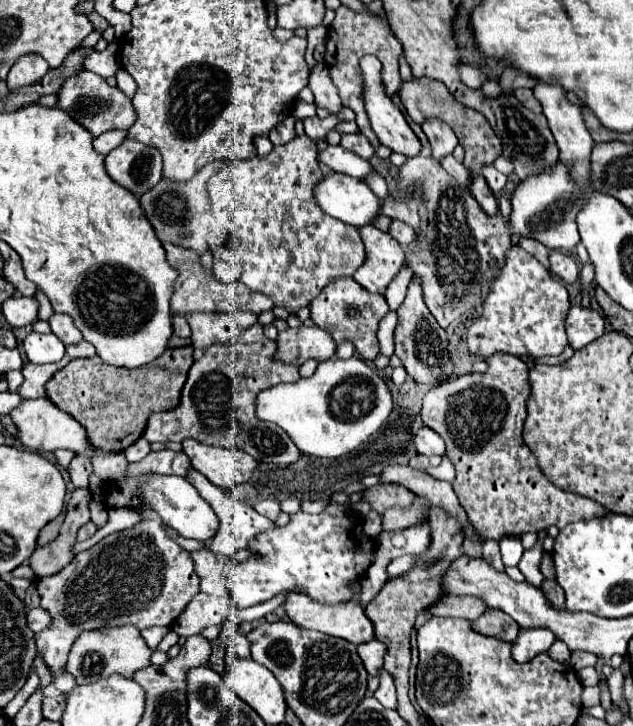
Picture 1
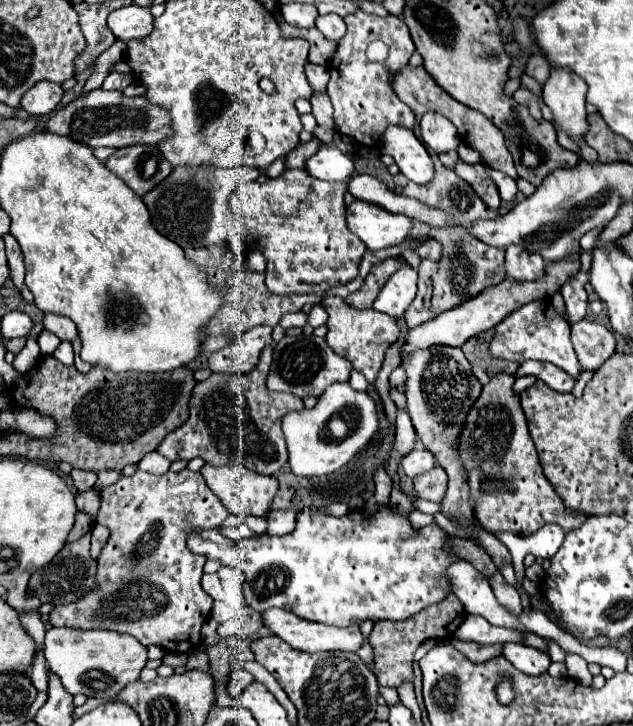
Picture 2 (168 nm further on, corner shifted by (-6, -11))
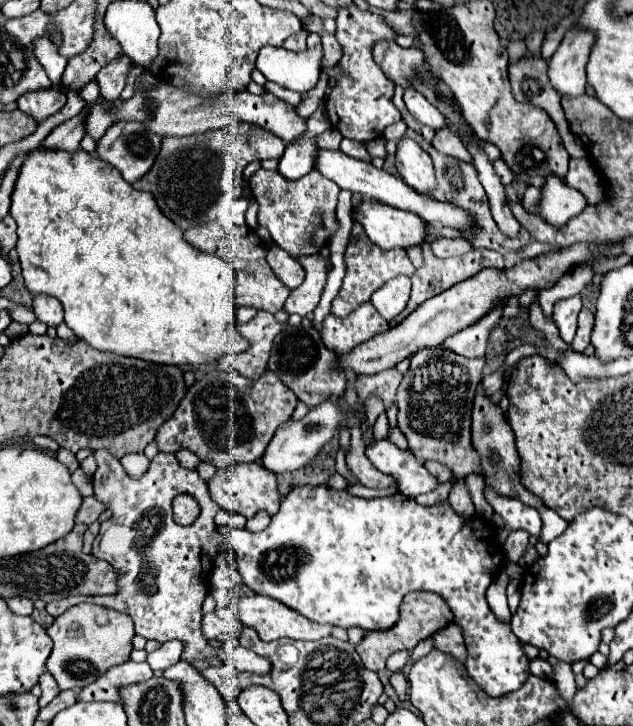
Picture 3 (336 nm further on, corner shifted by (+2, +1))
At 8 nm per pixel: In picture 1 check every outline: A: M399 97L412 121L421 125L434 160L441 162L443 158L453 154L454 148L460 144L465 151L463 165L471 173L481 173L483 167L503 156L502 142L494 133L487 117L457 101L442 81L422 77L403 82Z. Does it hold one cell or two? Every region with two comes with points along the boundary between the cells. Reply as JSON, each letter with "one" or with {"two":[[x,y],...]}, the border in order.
{"A":{"two":[[421,126],[426,119],[436,117],[453,131],[459,143]]}}

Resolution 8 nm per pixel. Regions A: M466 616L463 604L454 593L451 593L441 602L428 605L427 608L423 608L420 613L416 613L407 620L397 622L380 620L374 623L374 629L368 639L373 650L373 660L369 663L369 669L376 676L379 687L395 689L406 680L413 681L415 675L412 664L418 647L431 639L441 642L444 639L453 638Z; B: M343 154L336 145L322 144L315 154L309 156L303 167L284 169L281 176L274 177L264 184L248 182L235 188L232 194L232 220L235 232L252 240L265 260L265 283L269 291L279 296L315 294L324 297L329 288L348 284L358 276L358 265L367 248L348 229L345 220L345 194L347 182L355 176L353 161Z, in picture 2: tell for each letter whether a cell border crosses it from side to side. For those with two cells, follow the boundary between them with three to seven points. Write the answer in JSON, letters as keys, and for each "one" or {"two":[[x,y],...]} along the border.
{"A":"one","B":{"two":[[303,166],[313,177],[345,184]]}}

